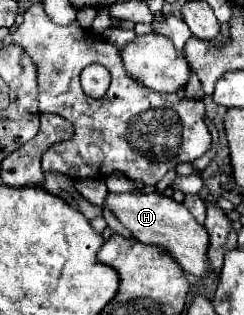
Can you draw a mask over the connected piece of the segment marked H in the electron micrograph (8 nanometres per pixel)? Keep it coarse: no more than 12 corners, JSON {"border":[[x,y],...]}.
{"border":[[105,196],[117,220],[185,272],[207,276],[209,236],[173,198]]}

